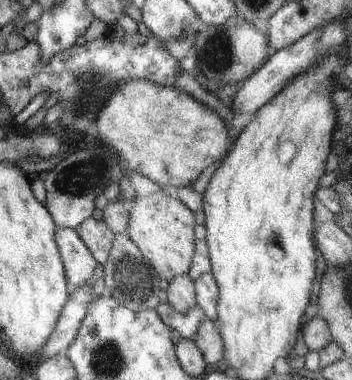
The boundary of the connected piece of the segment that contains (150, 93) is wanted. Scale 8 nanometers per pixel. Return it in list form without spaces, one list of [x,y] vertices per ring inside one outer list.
[[[128,79],[122,81],[118,86],[112,91],[112,94],[107,98],[107,101],[103,104],[100,112],[95,118],[96,128],[98,128],[98,139],[100,142],[104,143],[108,147],[119,155],[121,160],[124,162],[124,166],[130,170],[130,172],[140,173],[142,176],[148,177],[155,183],[160,185],[160,188],[167,188],[172,191],[177,190],[180,187],[192,186],[200,173],[206,169],[208,166],[213,164],[213,162],[219,158],[225,157],[227,152],[231,148],[230,134],[228,133],[228,128],[226,128],[225,120],[220,117],[218,112],[211,109],[194,97],[183,93],[177,87],[167,87],[156,83],[153,83],[150,79]]]

